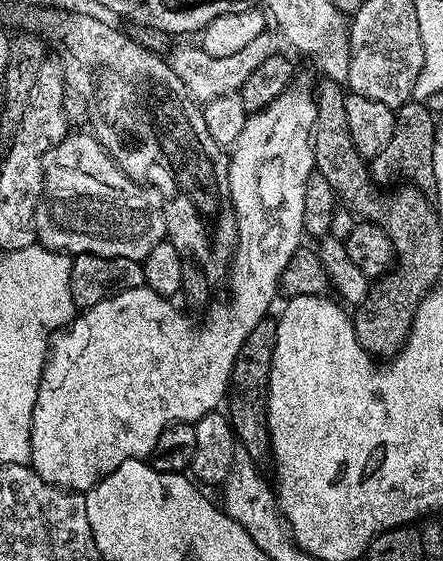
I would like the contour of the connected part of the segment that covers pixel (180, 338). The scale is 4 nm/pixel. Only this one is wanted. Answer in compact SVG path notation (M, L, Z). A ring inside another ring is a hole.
M290 85L287 90L275 97L271 105L267 105L262 111L252 112L246 118L243 125L243 133L239 133L239 141L235 141L229 155L229 196L233 202L233 208L237 214L237 242L233 248L231 280L233 279L233 300L230 303L214 302L204 312L205 320L202 323L192 323L179 308L173 304L172 298L160 295L152 291L150 287L138 285L138 287L126 286L124 289L99 301L93 307L84 308L73 319L68 327L64 328L52 340L51 350L45 361L45 368L41 374L39 393L33 410L31 421L31 466L33 470L56 487L63 487L66 491L84 493L90 491L99 482L102 475L108 475L114 471L123 461L128 459L145 459L152 456L155 449L155 441L159 441L159 433L167 429L173 423L196 423L209 411L216 411L222 406L229 390L229 378L231 369L235 365L235 357L239 357L239 349L243 341L270 314L269 306L273 298L278 298L278 283L281 274L287 267L288 261L299 247L302 246L305 226L303 225L303 197L307 189L309 176L314 174L315 164L313 162L313 131L317 127L317 101L312 90L305 87Z

